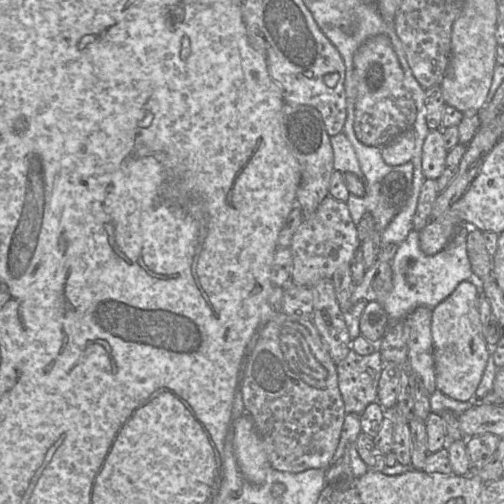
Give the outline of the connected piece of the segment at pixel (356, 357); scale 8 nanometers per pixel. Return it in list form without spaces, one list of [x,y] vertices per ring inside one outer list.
[[[350,349],[337,365],[338,387],[347,414],[360,415],[365,408],[377,402],[377,389],[383,361],[378,350],[362,356]]]

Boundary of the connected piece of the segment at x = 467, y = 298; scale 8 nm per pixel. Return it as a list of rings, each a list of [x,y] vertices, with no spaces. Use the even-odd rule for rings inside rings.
[[[476,280],[463,281],[432,310],[436,389],[458,401],[473,399],[490,357],[490,350],[482,334],[479,293],[480,284]]]

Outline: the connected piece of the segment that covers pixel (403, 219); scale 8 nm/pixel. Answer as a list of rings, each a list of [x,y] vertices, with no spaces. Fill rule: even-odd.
[[[417,146],[411,160],[414,166],[412,178],[412,194],[405,207],[392,219],[388,226],[381,232],[382,247],[386,244],[401,244],[413,230],[413,217],[417,208],[417,202],[421,186],[425,181],[422,172],[422,147]]]

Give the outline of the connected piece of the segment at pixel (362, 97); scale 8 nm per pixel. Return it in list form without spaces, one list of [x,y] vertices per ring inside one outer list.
[[[386,35],[366,40],[354,55],[357,100],[354,131],[365,145],[382,148],[413,128],[417,108],[411,92],[404,85],[404,71],[392,43]]]

